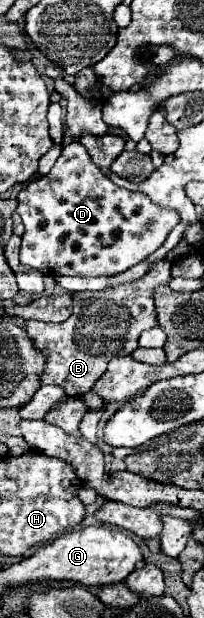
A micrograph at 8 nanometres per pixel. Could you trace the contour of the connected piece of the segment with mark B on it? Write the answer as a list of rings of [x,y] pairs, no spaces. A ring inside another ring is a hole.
[[[164,257],[164,259],[156,261],[154,265],[150,265],[150,271],[146,273],[146,277],[140,277],[138,281],[132,281],[132,283],[122,283],[122,285],[116,285],[116,287],[110,287],[110,289],[104,289],[104,291],[80,291],[80,293],[74,293],[74,295],[72,295],[72,305],[74,305],[74,311],[72,311],[72,315],[70,315],[64,323],[26,321],[26,333],[28,333],[28,337],[32,339],[34,347],[46,355],[46,369],[44,369],[44,373],[42,373],[42,385],[58,385],[58,387],[62,387],[62,389],[64,389],[64,393],[66,393],[68,397],[82,397],[84,393],[88,393],[88,391],[94,387],[94,383],[96,383],[96,381],[102,377],[102,373],[106,371],[106,365],[110,363],[110,351],[116,351],[116,349],[112,349],[110,345],[114,345],[114,343],[116,343],[118,353],[130,355],[130,353],[138,347],[138,337],[140,337],[140,333],[156,325],[156,311],[154,311],[154,297],[152,297],[152,293],[154,293],[154,289],[156,289],[158,285],[164,285],[164,283],[166,283],[166,279],[168,279],[168,283],[170,283],[170,279],[172,279],[172,275],[170,275],[170,267],[172,267],[172,261]]]

